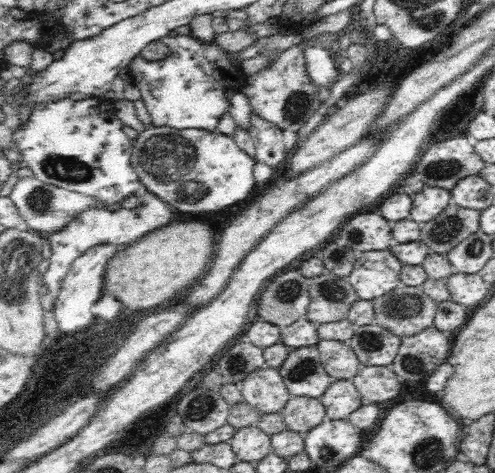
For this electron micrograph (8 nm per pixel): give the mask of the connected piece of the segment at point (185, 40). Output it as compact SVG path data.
M173 32L155 43L166 45L167 54L163 59L147 60L143 54L137 54L128 65L129 80L140 90L152 118L151 125L217 131L223 115L231 111L233 95L242 91L246 82L241 59L225 50L217 39L205 43L192 33Z

